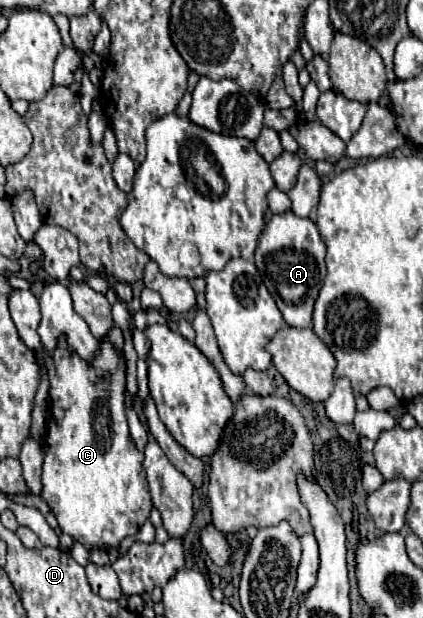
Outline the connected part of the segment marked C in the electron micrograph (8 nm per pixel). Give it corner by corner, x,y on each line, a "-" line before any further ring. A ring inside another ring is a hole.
101,340
101,350
93,360
93,366
85,366
85,362
77,358
77,354
65,350
65,342
61,342
53,356
43,354
43,362
51,382
49,396
53,402
53,420
57,432
49,432
43,444
45,460
41,498
55,514
59,528
75,542
83,544
87,550
117,548
123,538
135,536
139,532
141,524
149,518
149,512
153,508
143,468
143,452
135,448
125,416
125,360
111,344

